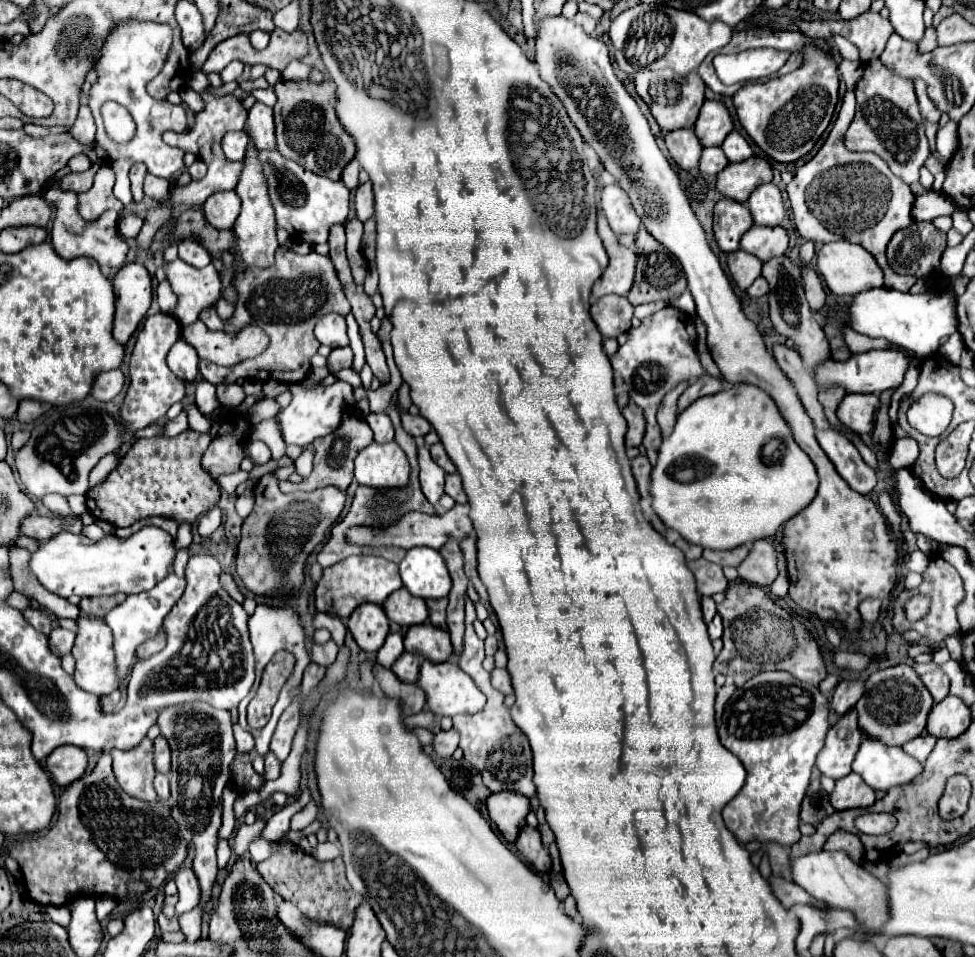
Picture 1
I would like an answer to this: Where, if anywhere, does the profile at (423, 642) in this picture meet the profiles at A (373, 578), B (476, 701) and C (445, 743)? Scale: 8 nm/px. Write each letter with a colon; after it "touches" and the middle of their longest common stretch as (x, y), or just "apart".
A: apart
B: touches (438, 662)
C: apart

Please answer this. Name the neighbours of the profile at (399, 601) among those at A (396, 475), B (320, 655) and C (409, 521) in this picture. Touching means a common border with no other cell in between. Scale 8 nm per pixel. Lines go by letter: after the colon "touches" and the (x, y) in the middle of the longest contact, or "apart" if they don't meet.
A: apart
B: apart
C: apart

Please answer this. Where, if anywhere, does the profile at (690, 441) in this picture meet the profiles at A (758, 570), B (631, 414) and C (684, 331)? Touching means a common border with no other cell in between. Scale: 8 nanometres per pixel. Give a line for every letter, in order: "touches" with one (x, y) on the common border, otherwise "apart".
A: touches (760, 539)
B: apart
C: touches (657, 452)

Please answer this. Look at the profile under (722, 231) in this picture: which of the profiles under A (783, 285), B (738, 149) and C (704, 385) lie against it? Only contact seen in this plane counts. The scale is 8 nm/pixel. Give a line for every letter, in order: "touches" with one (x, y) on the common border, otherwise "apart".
A: apart
B: apart
C: apart

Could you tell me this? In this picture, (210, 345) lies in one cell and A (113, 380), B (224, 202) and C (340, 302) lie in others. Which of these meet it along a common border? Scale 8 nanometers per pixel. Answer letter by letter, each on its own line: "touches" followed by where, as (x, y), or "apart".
A: apart
B: apart
C: touches (233, 331)

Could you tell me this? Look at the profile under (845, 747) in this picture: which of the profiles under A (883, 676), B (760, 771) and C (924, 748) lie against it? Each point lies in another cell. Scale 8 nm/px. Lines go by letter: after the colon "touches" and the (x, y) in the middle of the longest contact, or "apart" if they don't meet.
A: touches (858, 722)
B: touches (822, 747)
C: apart

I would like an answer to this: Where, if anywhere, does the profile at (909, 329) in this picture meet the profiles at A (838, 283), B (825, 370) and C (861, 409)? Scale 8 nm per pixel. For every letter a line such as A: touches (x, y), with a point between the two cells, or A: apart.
A: touches (867, 289)
B: touches (903, 350)
C: apart

